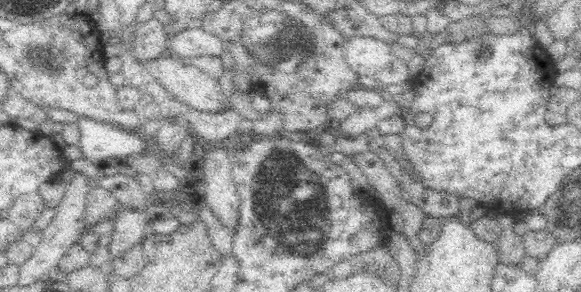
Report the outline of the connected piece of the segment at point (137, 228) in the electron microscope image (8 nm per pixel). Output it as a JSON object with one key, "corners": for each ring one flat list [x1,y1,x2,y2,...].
{"corners":[[130,209,121,210,113,218,113,229,105,244,110,250,111,258,116,259,116,255,123,255,132,246,141,243,144,228,150,219,145,214]]}

